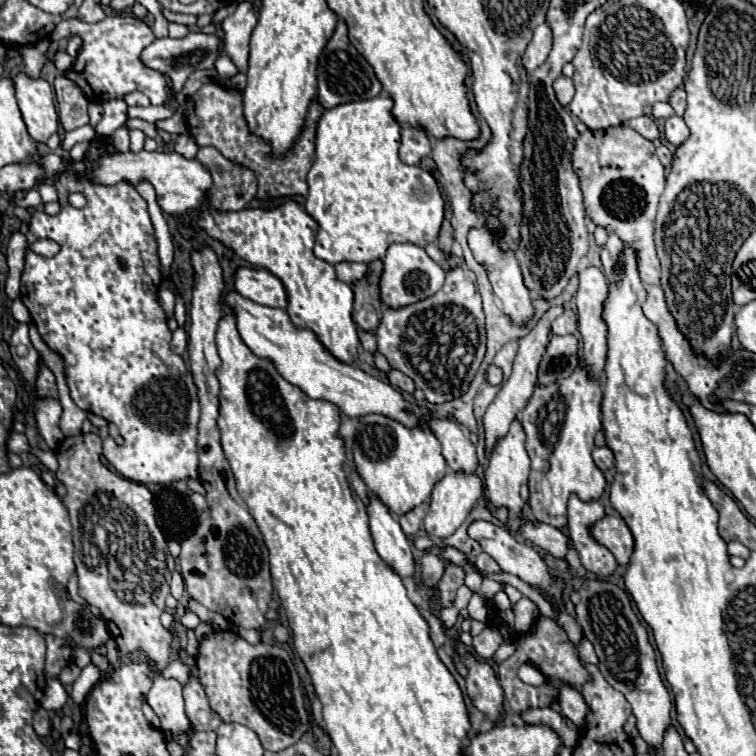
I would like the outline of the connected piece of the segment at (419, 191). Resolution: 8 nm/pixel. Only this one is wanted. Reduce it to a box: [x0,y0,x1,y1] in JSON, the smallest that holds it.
[305,96,443,264]

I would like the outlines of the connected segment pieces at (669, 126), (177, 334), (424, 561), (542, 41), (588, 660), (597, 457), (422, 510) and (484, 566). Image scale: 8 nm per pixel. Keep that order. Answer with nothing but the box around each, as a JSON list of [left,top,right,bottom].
[[665,116,689,146],[171,328,187,354],[421,552,443,586],[523,24,551,72],[577,634,597,664],[593,446,613,472],[399,504,429,536],[475,552,501,572]]

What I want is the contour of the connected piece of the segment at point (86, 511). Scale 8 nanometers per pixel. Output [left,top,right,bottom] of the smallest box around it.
[55,432,195,752]

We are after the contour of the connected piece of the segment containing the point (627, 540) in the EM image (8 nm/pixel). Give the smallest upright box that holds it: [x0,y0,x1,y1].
[593,516,635,566]

